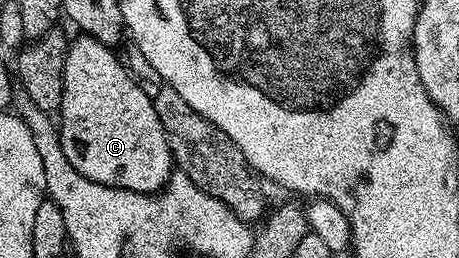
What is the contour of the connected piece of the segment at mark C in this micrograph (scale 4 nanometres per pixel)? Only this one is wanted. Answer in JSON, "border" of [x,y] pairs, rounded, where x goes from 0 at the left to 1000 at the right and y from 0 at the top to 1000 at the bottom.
{"border":[[[185,132],[170,147],[157,147],[146,171],[137,372],[124,434],[129,543],[142,609],[150,609],[150,640],[159,640],[176,686],[194,686],[194,702],[211,702],[220,717],[331,748],[355,736],[377,674],[377,620],[359,500],[351,500],[351,469],[342,453],[336,380],[294,326],[292,298],[268,264],[244,186]]]}

